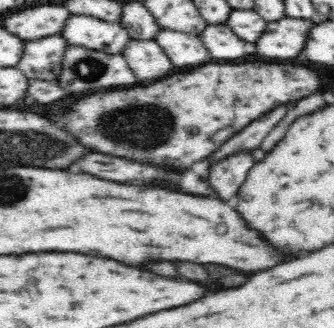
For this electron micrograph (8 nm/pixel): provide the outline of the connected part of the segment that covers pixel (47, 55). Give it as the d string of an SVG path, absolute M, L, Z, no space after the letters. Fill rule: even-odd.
M62 35L27 41L17 68L30 79L56 79L62 71L63 55L68 45Z

